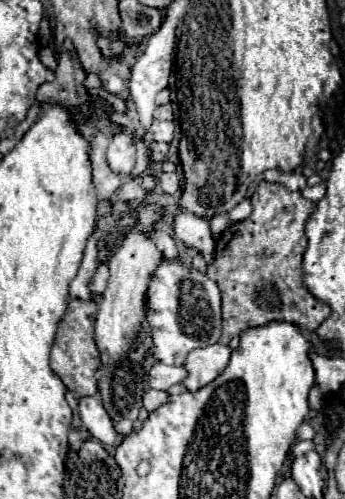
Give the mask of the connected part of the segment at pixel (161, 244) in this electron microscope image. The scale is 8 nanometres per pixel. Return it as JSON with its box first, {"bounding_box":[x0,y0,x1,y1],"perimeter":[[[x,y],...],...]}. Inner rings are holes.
{"bounding_box":[150,228,178,260],"perimeter":[[[154,228],[150,232],[150,240],[162,250],[162,254],[168,258],[168,260],[174,260],[178,258],[178,250],[176,250],[176,244],[174,244],[174,238],[170,234],[166,234],[164,230],[160,228]]]}

